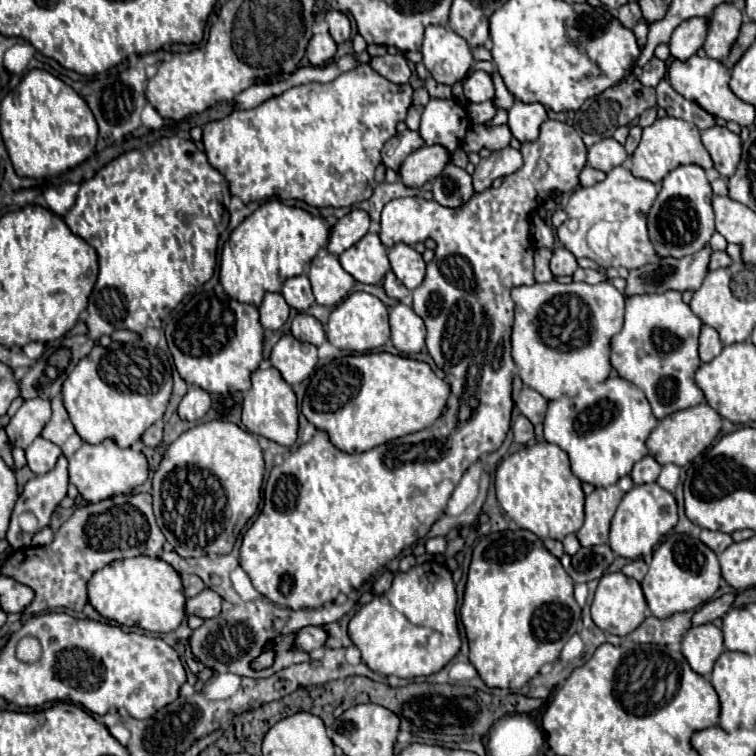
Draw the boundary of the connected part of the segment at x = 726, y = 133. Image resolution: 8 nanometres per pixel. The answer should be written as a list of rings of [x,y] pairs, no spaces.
[[[712,126],[702,130],[702,144],[710,152],[720,176],[730,178],[740,162],[740,136],[726,126]]]

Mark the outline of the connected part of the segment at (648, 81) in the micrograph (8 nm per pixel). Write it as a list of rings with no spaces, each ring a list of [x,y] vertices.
[[[652,58],[646,66],[644,66],[644,72],[640,76],[640,82],[644,86],[656,86],[662,78],[666,76],[666,64],[660,60],[660,58]]]

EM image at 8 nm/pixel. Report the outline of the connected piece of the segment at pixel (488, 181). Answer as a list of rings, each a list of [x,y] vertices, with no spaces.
[[[504,148],[502,152],[492,152],[488,158],[482,158],[472,174],[472,184],[474,192],[480,194],[492,186],[496,178],[504,178],[514,174],[518,168],[522,168],[524,160],[520,150],[514,148]]]

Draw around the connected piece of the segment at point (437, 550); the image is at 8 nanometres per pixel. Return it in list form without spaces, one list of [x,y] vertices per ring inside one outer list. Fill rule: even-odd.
[[[435,537],[428,539],[425,544],[426,552],[431,555],[441,554],[447,547],[447,540],[445,537]]]

